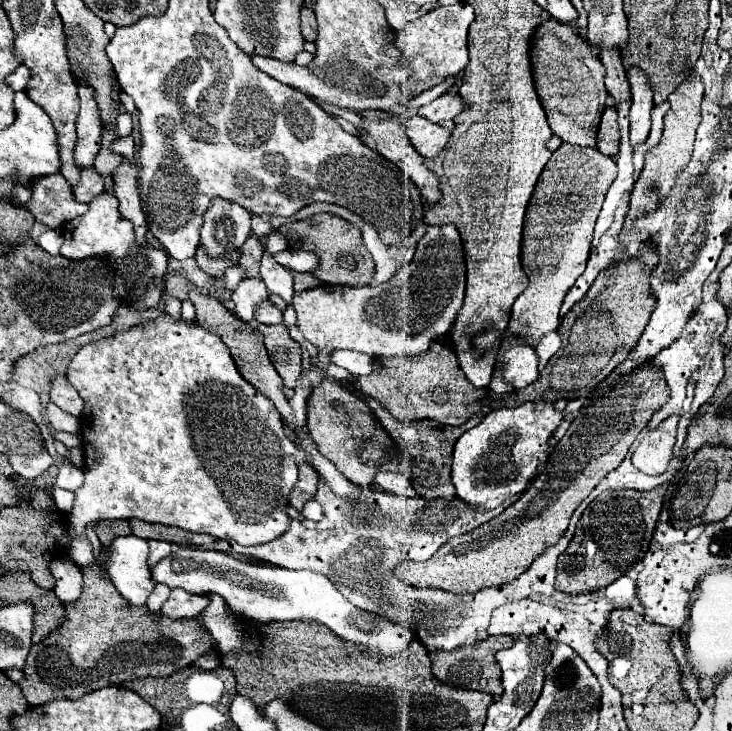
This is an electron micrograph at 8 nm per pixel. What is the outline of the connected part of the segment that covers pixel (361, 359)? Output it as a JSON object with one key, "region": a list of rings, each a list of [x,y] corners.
{"region":[[[334,351],[332,353],[332,363],[338,367],[344,367],[346,371],[350,371],[352,375],[368,375],[374,367],[374,359],[366,353],[358,353],[358,351]]]}

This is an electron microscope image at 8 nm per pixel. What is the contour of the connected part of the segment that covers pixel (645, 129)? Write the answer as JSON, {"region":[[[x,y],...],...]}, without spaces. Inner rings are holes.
{"region":[[[640,69],[628,71],[628,81],[632,87],[632,107],[630,107],[630,145],[636,151],[646,143],[650,133],[650,111],[652,111],[652,91],[648,87],[646,75]]]}

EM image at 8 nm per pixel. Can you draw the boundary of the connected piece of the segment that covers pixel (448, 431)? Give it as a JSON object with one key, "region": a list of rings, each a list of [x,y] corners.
{"region":[[[362,395],[364,401],[368,401],[370,409],[374,411],[374,415],[378,417],[378,421],[382,423],[382,427],[386,429],[386,433],[394,439],[394,443],[400,447],[402,451],[402,459],[400,459],[400,473],[410,481],[412,479],[412,487],[416,489],[416,493],[424,499],[432,499],[432,497],[444,497],[444,499],[452,499],[454,493],[454,485],[450,481],[450,465],[452,465],[452,447],[456,443],[456,439],[472,429],[476,423],[482,421],[482,415],[478,413],[476,417],[468,419],[468,423],[460,425],[460,427],[450,427],[450,425],[440,425],[436,421],[420,421],[404,423],[404,421],[396,421],[388,409],[380,409],[380,405],[374,399],[368,399],[368,395]]]}

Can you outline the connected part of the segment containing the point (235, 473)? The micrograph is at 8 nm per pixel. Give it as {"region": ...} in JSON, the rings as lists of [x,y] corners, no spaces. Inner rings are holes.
{"region":[[[162,313],[154,319],[146,319],[126,331],[118,331],[110,337],[102,337],[88,345],[82,345],[78,353],[72,357],[68,371],[68,381],[76,387],[80,397],[84,399],[84,411],[80,415],[80,437],[82,437],[82,451],[84,451],[84,485],[76,489],[74,509],[70,511],[72,527],[86,537],[86,525],[98,519],[142,519],[148,523],[162,523],[174,525],[192,533],[208,533],[216,539],[236,541],[238,545],[260,545],[280,537],[290,523],[286,515],[288,495],[298,481],[296,475],[296,445],[286,435],[284,423],[276,407],[266,395],[260,395],[256,387],[242,379],[238,367],[234,365],[228,347],[220,335],[212,335],[212,331],[204,331],[196,321],[174,319],[168,313]]]}

